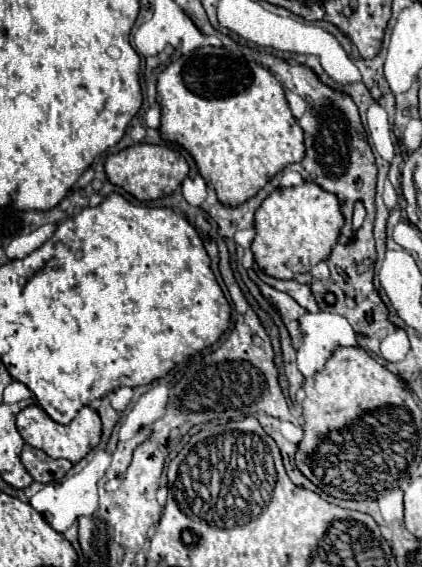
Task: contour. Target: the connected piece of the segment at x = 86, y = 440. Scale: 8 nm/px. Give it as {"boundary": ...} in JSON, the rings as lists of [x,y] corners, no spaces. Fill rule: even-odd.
{"boundary":[[[27,406],[23,408],[19,414],[17,414],[17,430],[19,434],[23,436],[23,440],[27,444],[31,444],[33,448],[39,448],[43,450],[47,456],[51,458],[65,458],[65,460],[71,460],[73,464],[79,462],[81,458],[85,458],[93,448],[97,448],[97,444],[101,442],[101,418],[99,414],[89,408],[89,406],[83,406],[77,416],[61,426],[57,424],[55,420],[49,418],[49,414],[41,408],[41,406]]]}

